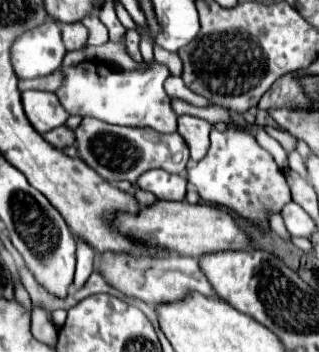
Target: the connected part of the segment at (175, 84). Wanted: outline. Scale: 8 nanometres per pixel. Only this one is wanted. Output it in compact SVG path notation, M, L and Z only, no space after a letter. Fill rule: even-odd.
M170 75L164 84L166 93L171 98L179 98L192 103L197 107L205 107L209 105L209 102L205 97L193 93L183 82L181 77Z

